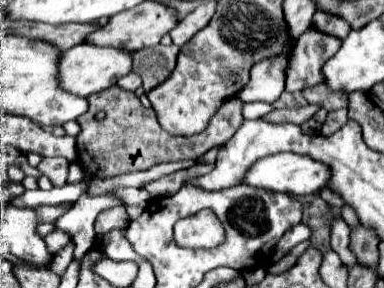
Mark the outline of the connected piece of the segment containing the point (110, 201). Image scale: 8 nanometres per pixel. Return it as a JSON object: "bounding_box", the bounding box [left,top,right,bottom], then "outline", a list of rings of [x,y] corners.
{"bounding_box":[54,192,122,260],"outline":[[[82,192],[82,196],[76,200],[74,208],[68,210],[64,216],[60,216],[54,226],[58,230],[64,230],[72,234],[74,238],[74,258],[80,260],[94,244],[94,238],[90,230],[94,228],[94,220],[102,210],[122,206],[122,200],[116,194],[104,194],[104,196],[90,196],[88,192]]]}

